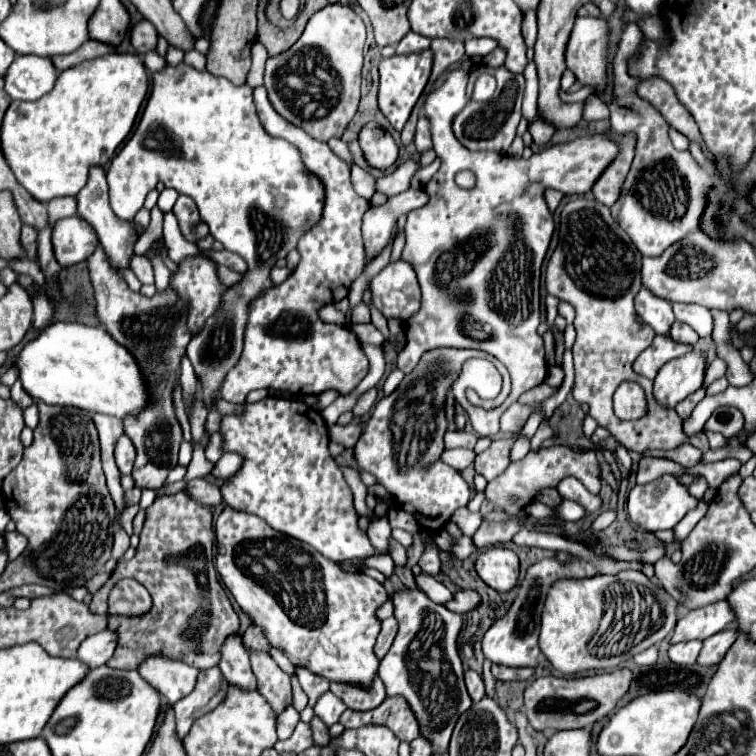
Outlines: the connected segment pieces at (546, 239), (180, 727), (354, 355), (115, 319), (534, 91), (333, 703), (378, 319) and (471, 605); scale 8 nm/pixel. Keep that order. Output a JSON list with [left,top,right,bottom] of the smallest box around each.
[[398,70,616,436],[174,668,228,740],[220,86,370,404],[88,244,192,490],[522,62,538,116],[314,690,346,726],[370,306,390,340],[446,590,480,614]]

